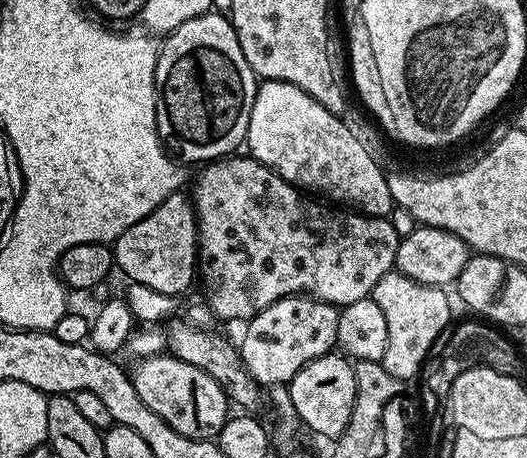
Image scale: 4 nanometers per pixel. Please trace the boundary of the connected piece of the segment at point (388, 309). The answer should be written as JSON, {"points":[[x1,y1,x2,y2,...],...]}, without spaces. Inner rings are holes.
{"points":[[395,268,375,284,371,297,375,300,375,304,379,304,379,309,387,320,389,337,387,352,381,357,380,362,383,368,387,368,387,372,391,372,391,376,408,380,417,373,418,375,422,373,421,365,424,364,429,349,433,345,434,347,438,345,439,339,450,325,449,298,445,294,448,293,442,287,419,284,411,280,411,276,403,276],[445,325,447,325,446,330],[437,337,439,337,438,342]]}

